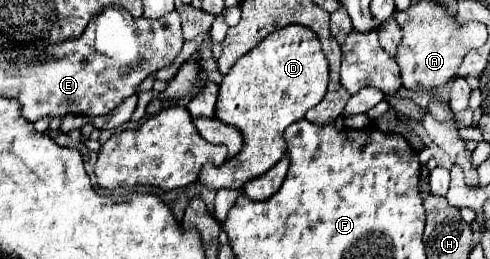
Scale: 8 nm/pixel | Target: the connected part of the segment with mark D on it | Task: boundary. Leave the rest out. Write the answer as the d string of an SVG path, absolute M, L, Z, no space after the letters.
M292 25L270 33L260 41L260 45L240 57L220 83L216 117L242 131L244 149L236 159L230 159L220 167L204 167L198 181L208 189L238 189L244 187L246 181L266 173L286 153L282 137L284 129L304 119L306 111L322 101L326 87L328 61L314 31Z

